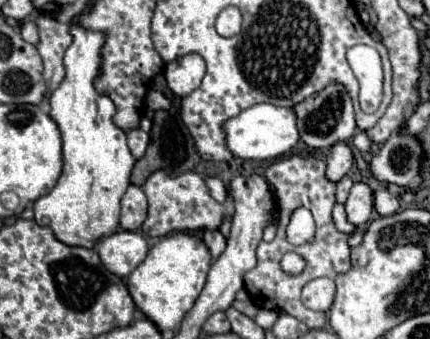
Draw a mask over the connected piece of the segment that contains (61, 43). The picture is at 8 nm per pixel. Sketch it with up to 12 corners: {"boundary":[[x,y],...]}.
{"boundary":[[51,16],[35,20],[47,92],[63,80],[69,24]]}

